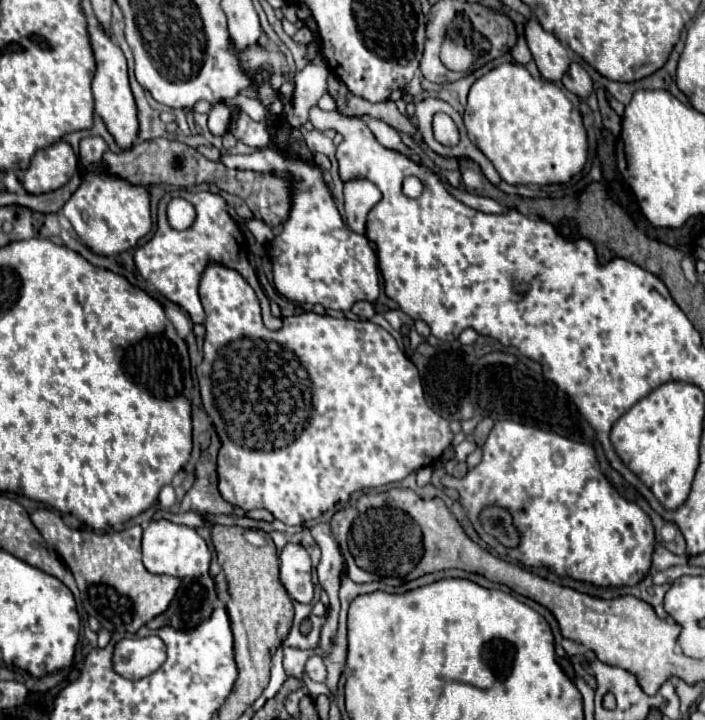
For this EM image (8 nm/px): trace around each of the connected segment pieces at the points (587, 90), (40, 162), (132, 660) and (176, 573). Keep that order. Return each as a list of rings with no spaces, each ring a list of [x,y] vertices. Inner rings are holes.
[[[571,63],[569,71],[563,77],[563,85],[565,85],[565,89],[569,89],[571,93],[575,93],[581,99],[587,99],[593,93],[593,81],[591,81],[591,77],[577,63]]]
[[[57,141],[55,145],[41,149],[31,159],[29,169],[23,177],[23,187],[27,193],[49,193],[63,187],[77,171],[77,157],[67,141]]]
[[[157,635],[121,639],[113,649],[113,671],[125,679],[143,679],[165,661],[165,647]]]
[[[157,519],[151,521],[149,527],[143,531],[143,565],[151,573],[173,575],[173,577],[199,577],[209,571],[209,563],[211,563],[211,551],[207,543],[195,529],[187,525]]]

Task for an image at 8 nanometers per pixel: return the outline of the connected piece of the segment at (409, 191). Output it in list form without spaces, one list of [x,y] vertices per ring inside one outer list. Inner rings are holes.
[[[409,178],[403,182],[403,192],[411,198],[417,198],[423,190],[423,185],[418,178]]]

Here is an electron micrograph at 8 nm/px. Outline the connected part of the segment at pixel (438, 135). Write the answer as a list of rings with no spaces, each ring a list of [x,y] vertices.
[[[437,113],[433,119],[433,133],[435,139],[443,145],[455,145],[459,141],[459,131],[453,123],[453,119],[445,113]]]

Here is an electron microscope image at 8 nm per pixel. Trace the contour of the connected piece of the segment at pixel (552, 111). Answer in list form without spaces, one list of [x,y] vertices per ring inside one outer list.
[[[503,63],[477,79],[463,115],[469,139],[511,185],[567,183],[587,163],[587,133],[579,107],[549,81],[535,79],[517,63]]]

